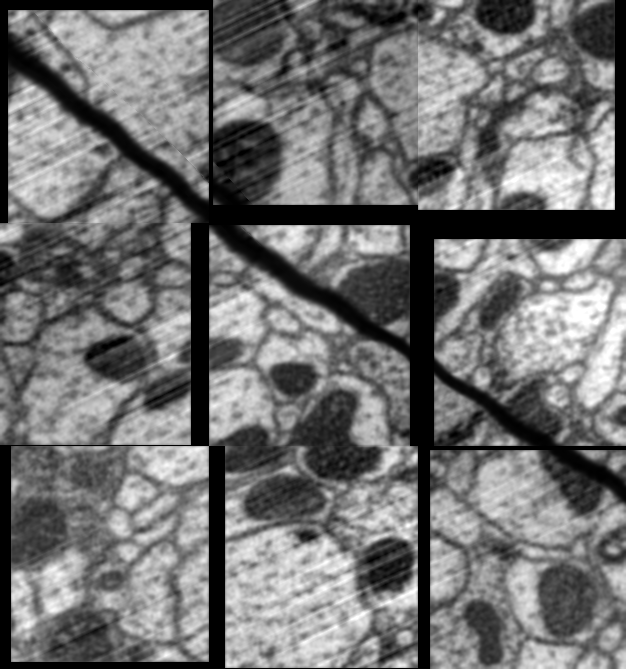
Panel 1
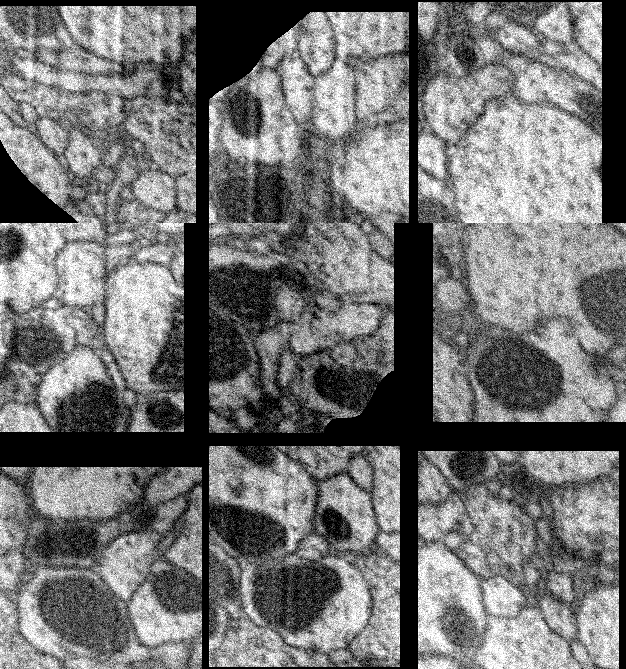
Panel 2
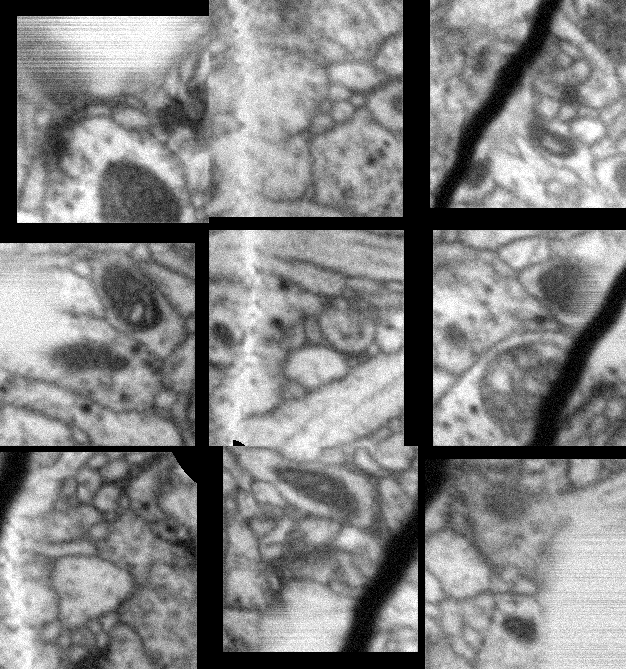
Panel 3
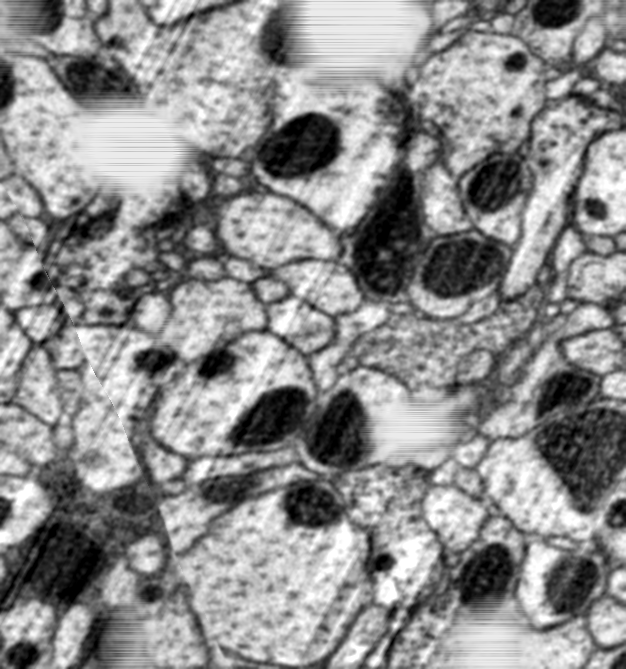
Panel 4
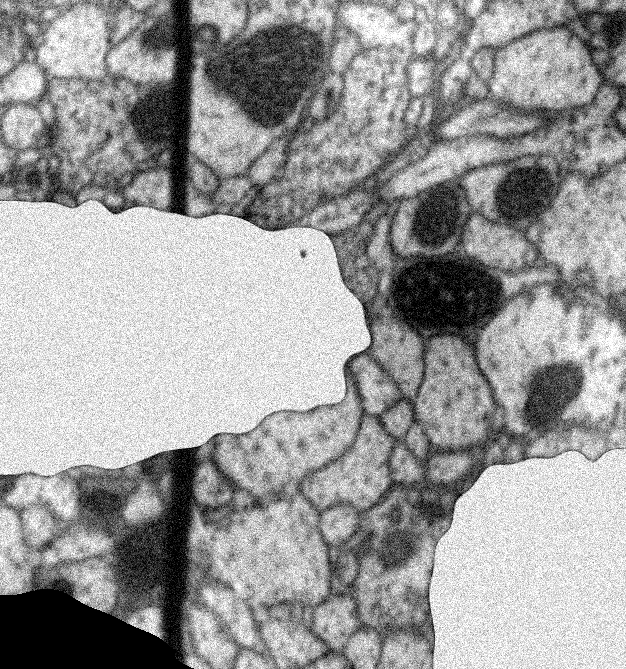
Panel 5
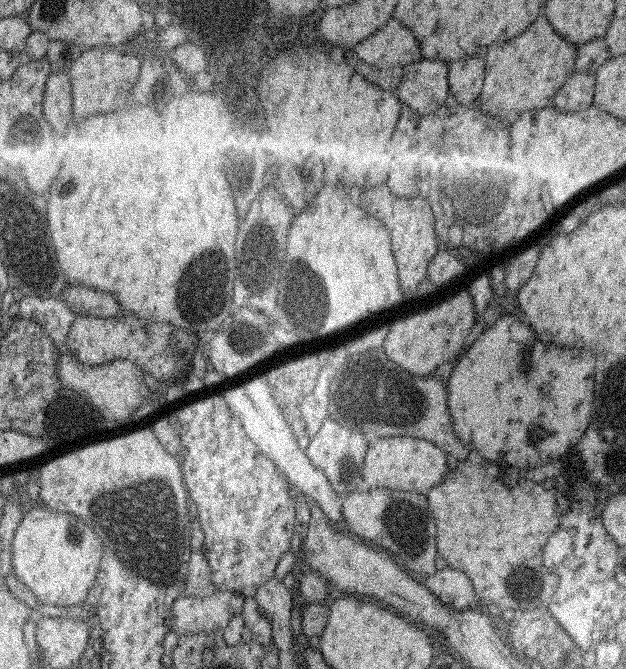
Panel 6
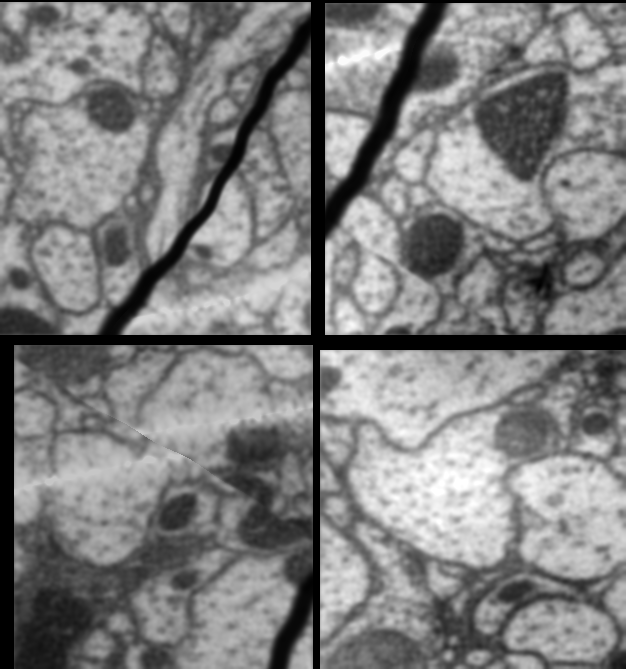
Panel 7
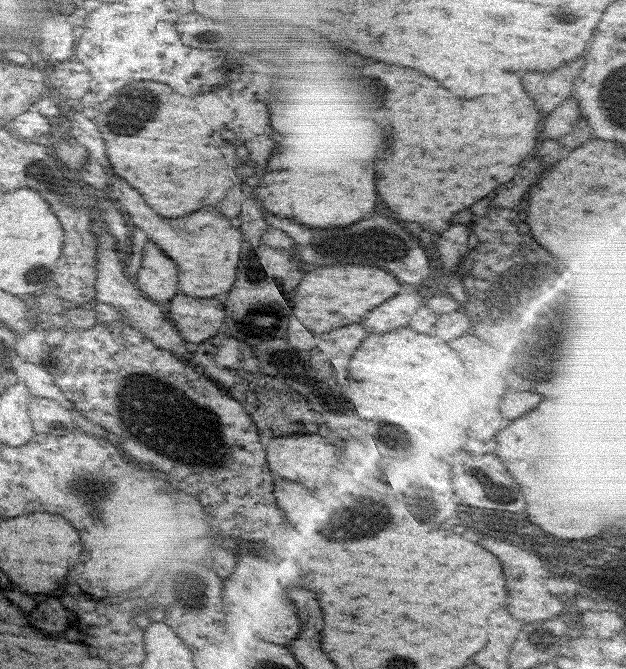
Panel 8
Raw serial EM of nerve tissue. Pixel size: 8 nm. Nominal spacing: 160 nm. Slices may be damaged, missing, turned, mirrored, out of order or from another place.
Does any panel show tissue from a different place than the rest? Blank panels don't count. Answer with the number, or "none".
3

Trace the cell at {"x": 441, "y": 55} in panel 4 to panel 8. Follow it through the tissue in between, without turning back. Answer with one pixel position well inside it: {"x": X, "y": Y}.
{"x": 162, "y": 144}

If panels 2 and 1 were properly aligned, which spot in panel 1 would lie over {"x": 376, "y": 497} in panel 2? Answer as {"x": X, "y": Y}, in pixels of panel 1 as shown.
{"x": 300, "y": 316}

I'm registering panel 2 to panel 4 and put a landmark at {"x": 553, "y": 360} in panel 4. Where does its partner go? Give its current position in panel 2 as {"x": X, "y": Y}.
{"x": 251, "y": 271}

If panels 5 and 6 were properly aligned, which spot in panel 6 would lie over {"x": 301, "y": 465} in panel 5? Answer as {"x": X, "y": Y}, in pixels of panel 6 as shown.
{"x": 361, "y": 222}

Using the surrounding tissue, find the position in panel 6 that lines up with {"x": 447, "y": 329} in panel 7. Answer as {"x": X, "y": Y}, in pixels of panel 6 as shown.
{"x": 30, "y": 378}

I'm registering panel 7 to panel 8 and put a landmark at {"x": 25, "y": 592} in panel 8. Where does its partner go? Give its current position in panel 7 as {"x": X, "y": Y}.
{"x": 608, "y": 233}

